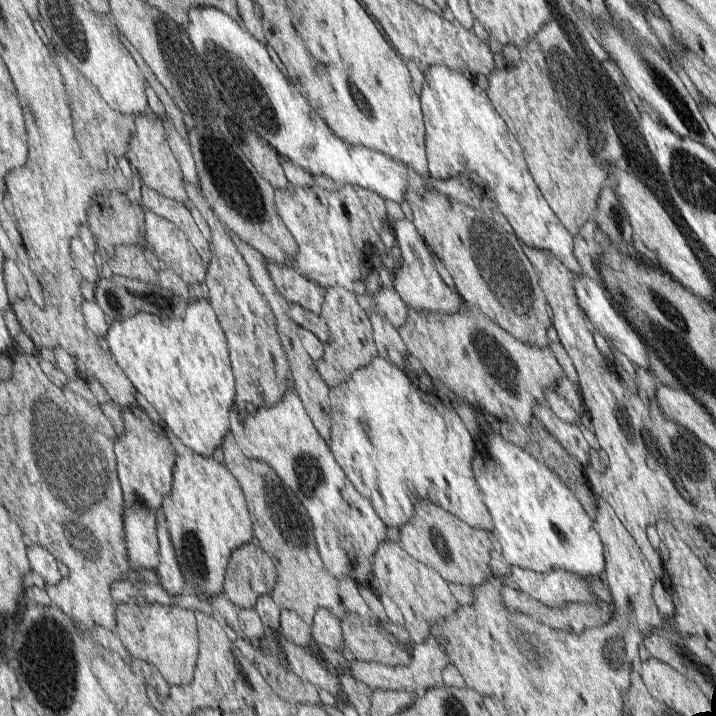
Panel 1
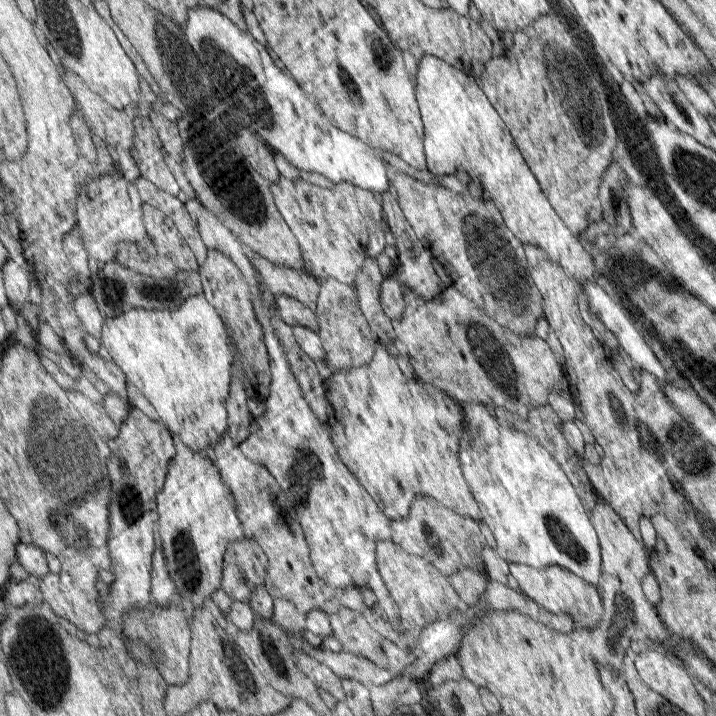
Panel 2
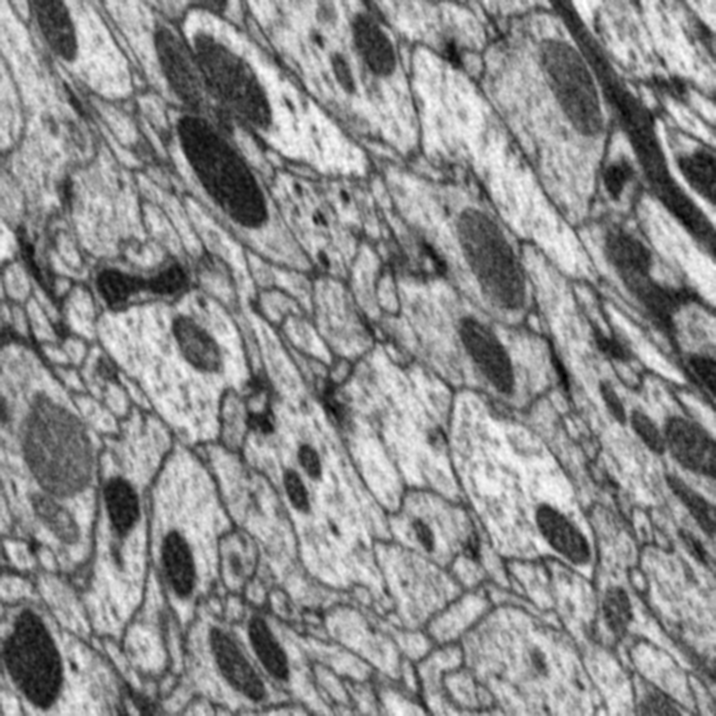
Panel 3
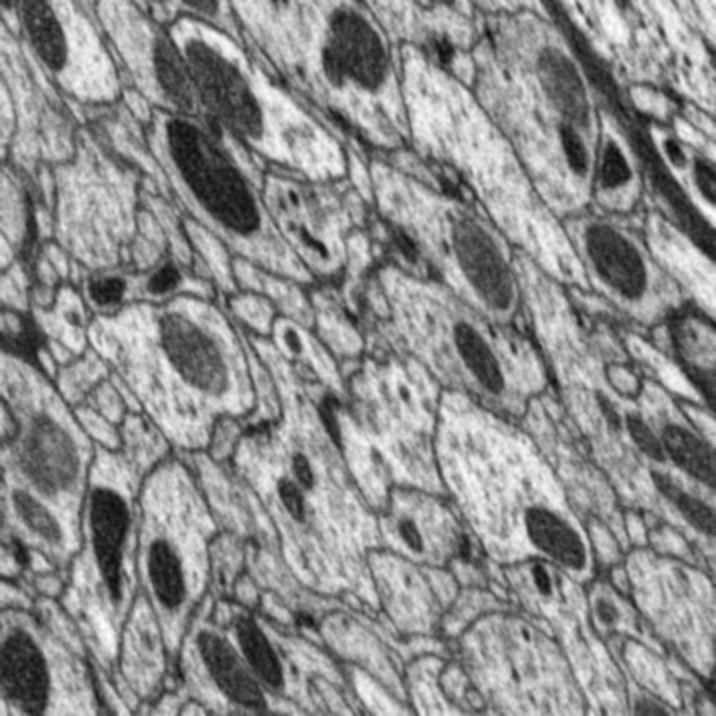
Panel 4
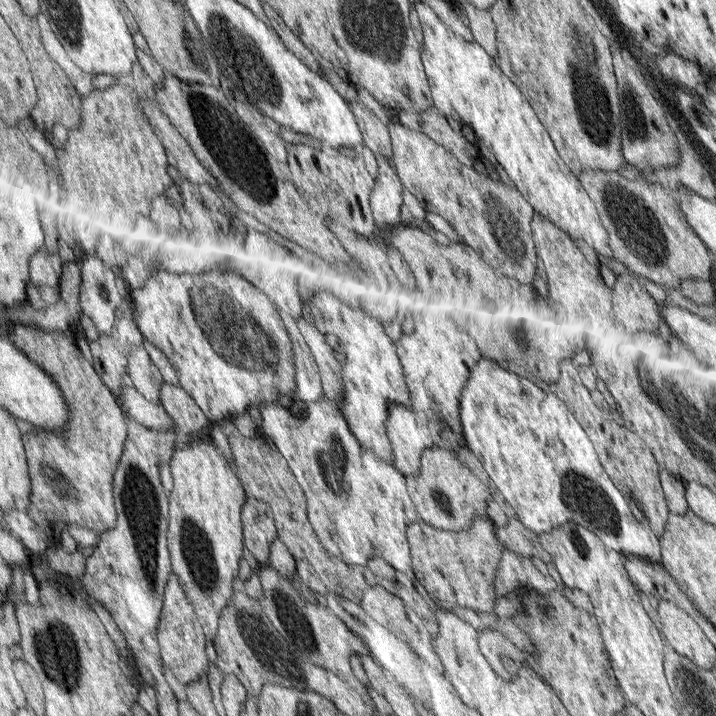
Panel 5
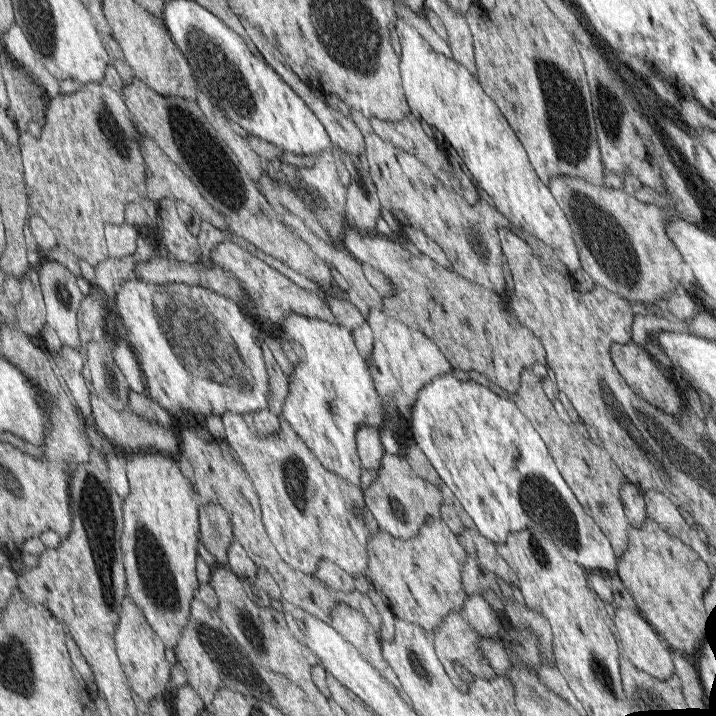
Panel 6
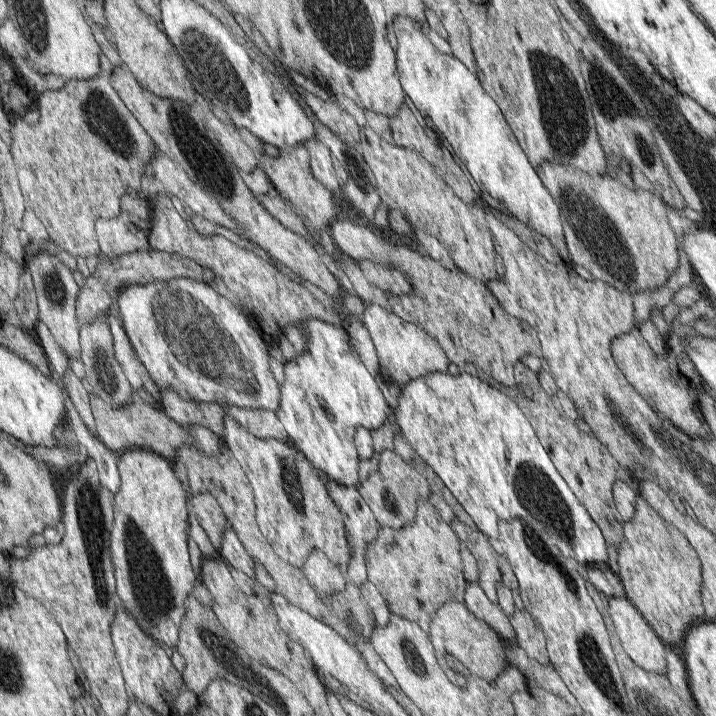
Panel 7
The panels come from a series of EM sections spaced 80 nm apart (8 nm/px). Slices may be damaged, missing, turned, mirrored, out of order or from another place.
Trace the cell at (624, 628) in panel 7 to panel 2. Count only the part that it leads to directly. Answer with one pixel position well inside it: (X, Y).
(672, 684)

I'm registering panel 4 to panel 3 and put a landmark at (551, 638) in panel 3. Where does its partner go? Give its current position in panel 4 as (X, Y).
(547, 647)

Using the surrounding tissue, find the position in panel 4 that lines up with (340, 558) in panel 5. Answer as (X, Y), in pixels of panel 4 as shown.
(299, 581)

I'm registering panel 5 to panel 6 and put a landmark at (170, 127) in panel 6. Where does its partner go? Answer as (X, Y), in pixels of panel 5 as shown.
(190, 113)

